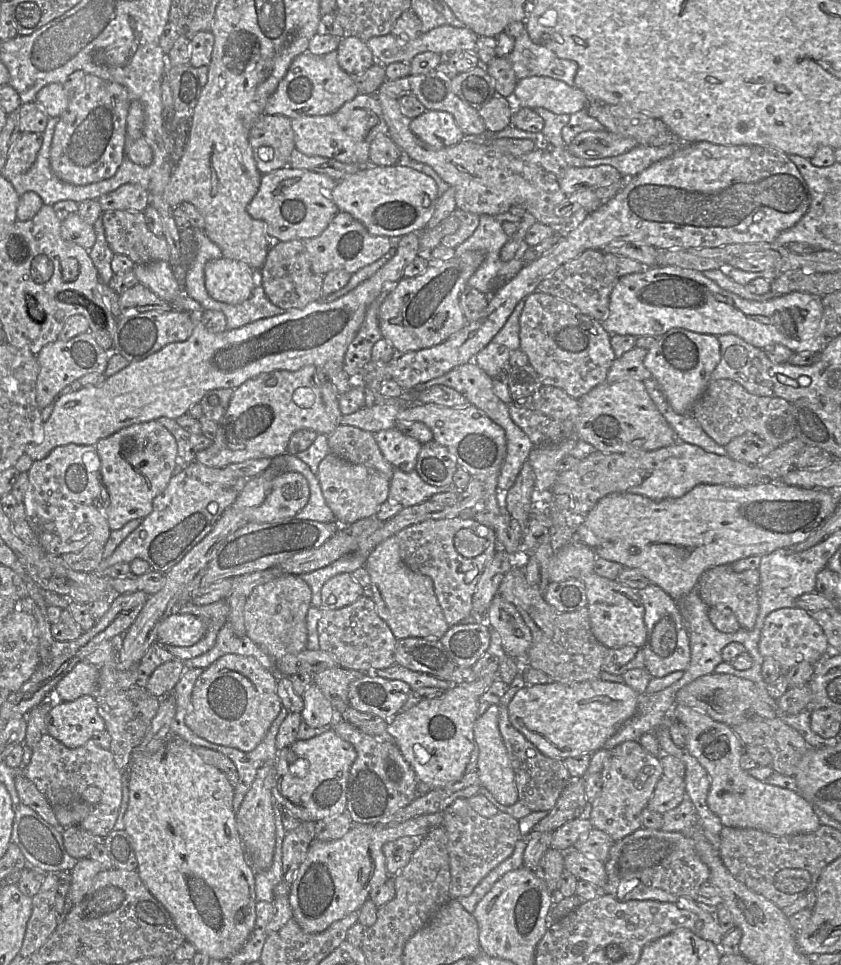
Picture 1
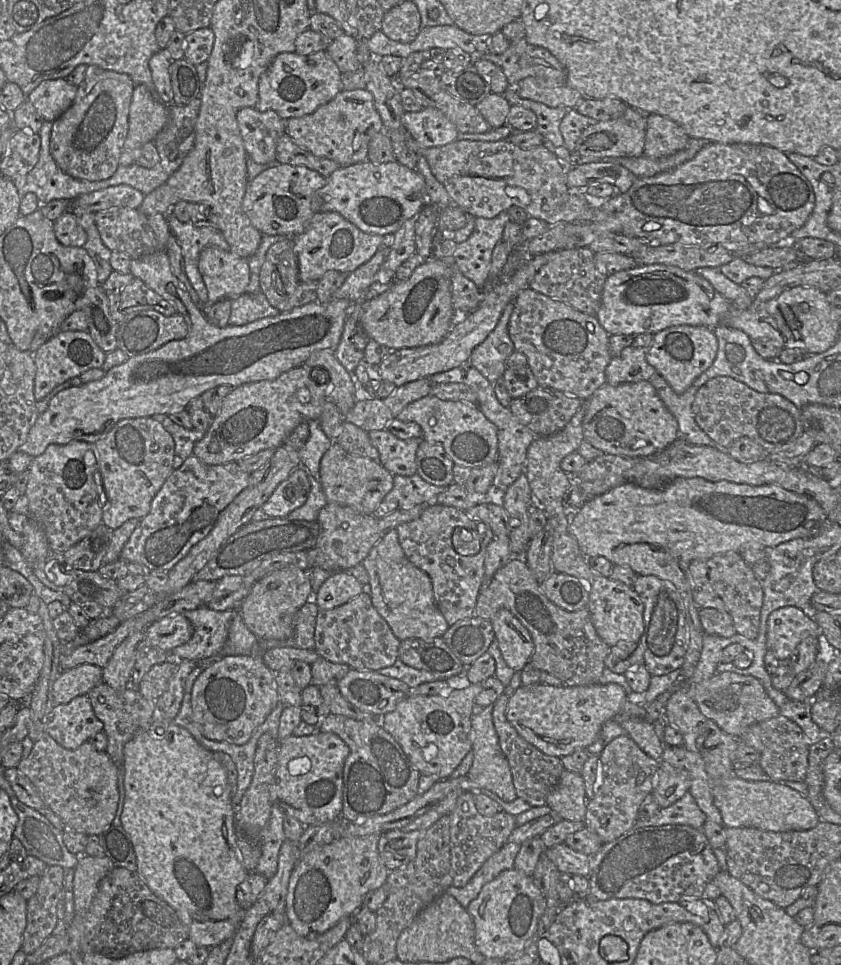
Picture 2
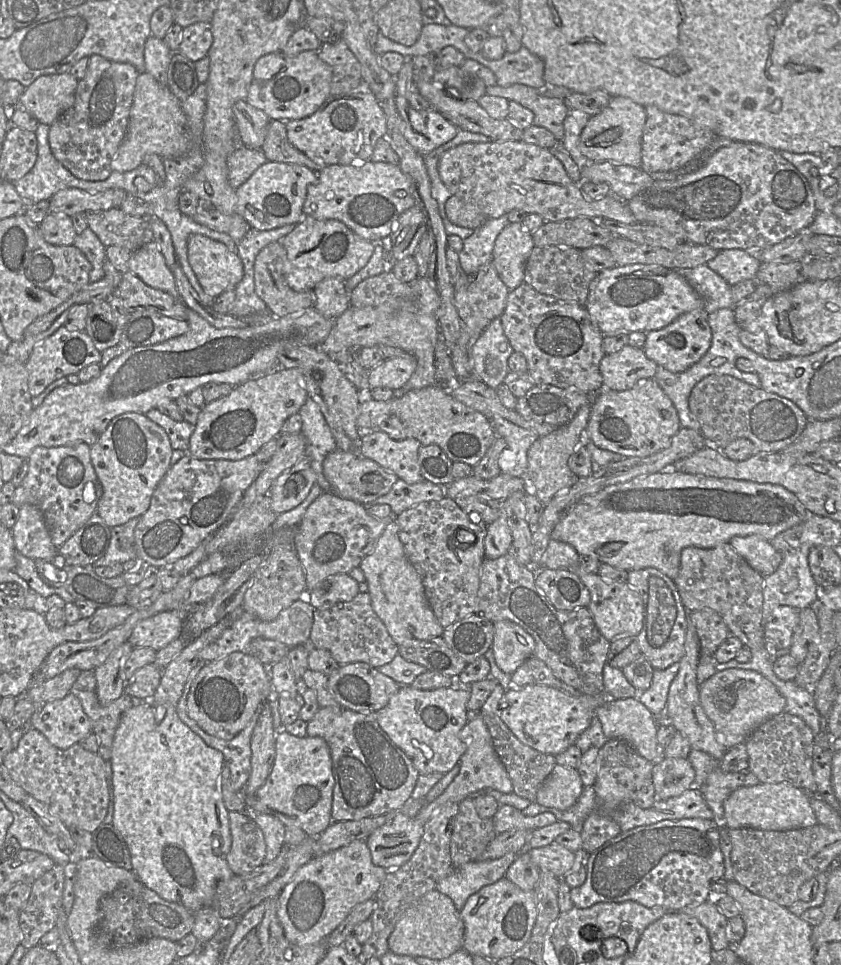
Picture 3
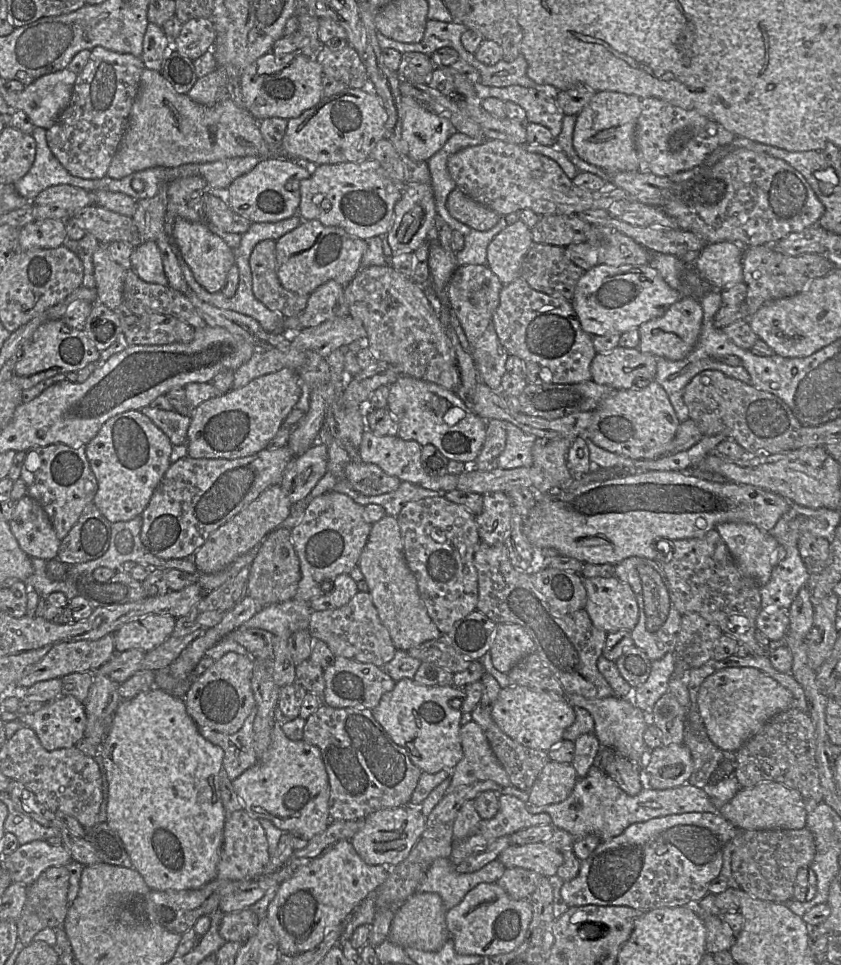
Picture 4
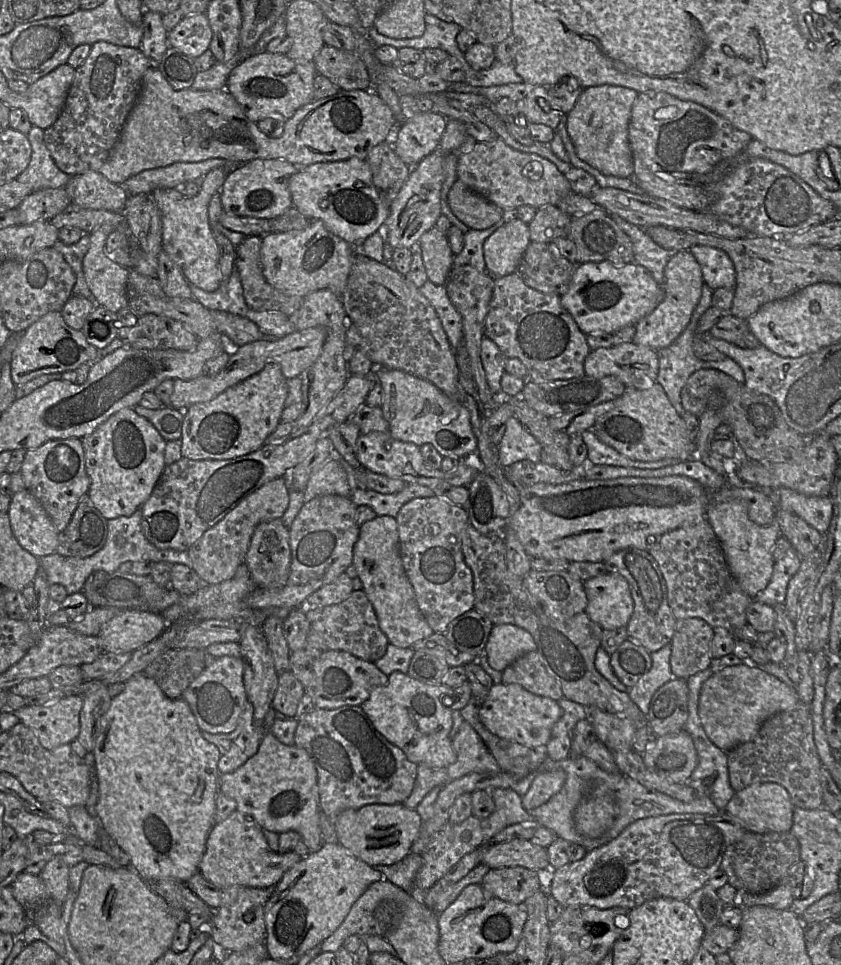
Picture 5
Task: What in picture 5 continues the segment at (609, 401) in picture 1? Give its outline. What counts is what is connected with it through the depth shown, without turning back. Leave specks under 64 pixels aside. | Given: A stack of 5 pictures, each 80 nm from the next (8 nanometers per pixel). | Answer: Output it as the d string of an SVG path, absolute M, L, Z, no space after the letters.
M657 382L649 389L639 390L626 387L621 396L614 401L614 407L599 417L591 428L597 437L622 455L637 461L658 461L662 459L677 459L688 461L695 454L695 443L689 440L688 430L683 418L677 413L663 387Z

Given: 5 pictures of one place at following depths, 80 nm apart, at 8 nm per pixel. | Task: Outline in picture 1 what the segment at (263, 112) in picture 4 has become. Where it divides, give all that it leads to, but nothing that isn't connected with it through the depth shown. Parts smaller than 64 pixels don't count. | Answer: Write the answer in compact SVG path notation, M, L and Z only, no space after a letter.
M308 51L297 56L291 63L287 73L279 82L275 92L270 96L265 106L265 114L282 115L289 119L300 116L328 115L336 112L343 104L359 94L352 76L345 72L337 60L337 51L323 55L314 55Z

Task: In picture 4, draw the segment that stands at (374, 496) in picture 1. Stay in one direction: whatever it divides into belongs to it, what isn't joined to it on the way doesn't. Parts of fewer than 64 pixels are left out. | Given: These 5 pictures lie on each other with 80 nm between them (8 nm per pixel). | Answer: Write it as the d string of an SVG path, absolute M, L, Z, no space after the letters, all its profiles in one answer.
M350 461L344 468L344 475L352 489L366 496L393 492L402 482L386 474L377 465L363 462Z

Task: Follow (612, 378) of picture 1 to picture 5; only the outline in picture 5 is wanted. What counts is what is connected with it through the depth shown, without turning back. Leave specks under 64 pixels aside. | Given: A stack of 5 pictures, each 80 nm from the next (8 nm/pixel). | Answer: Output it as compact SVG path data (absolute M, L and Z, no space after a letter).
M635 343L590 351L584 361L585 374L595 378L613 376L626 387L651 388L659 370L657 351Z

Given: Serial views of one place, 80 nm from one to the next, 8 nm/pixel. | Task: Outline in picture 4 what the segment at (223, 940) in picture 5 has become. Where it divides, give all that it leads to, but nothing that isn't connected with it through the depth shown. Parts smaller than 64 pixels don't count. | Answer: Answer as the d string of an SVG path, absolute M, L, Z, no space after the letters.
M249 908L226 913L219 926L219 934L226 942L246 943L257 931L259 917Z

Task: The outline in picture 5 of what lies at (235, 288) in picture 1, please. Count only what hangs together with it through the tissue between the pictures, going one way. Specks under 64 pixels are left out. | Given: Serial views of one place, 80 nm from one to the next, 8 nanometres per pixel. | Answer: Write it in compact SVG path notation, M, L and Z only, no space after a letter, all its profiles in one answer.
M214 168L203 179L193 180L200 189L195 196L185 196L176 188L157 188L151 194L162 221L162 250L181 268L189 284L206 291L216 291L222 283L219 248L209 226L208 207L212 196L219 192L230 170Z

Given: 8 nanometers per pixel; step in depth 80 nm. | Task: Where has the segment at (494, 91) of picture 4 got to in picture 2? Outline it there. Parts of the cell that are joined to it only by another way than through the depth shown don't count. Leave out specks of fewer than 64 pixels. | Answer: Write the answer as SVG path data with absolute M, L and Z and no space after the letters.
M515 87L507 89L502 95L504 95L510 105L520 105L536 114L537 126L535 130L544 137L543 146L551 152L554 152L554 148L564 146L560 124L570 109L566 107L549 107L540 102L524 99L519 96Z

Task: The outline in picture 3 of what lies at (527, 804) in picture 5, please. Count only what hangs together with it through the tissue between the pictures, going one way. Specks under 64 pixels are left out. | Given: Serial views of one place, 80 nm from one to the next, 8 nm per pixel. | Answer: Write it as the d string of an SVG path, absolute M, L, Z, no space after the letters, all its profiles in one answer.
M556 764L538 790L535 802L541 806L567 810L577 802L583 788L576 769Z

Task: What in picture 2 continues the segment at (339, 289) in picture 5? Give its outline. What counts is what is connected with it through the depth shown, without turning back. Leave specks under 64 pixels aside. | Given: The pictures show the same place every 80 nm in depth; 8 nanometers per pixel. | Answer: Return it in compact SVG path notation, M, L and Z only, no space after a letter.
M316 212L306 230L292 238L303 282L319 281L329 271L348 275L368 262L383 242L382 235L363 232L337 212Z

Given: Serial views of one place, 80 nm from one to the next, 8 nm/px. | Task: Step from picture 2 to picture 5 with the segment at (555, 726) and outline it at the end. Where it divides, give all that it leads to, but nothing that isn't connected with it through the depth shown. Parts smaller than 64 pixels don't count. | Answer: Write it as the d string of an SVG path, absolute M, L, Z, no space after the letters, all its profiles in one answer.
M501 683L492 686L479 711L479 718L499 738L534 749L547 745L552 738L552 728L562 714L563 710L557 701L533 694L519 684Z

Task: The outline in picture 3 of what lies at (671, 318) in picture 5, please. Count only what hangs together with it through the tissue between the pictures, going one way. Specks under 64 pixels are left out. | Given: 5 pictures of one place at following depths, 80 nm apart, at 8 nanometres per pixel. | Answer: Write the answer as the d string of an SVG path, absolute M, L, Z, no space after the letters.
M696 309L680 315L662 329L647 332L643 351L646 357L658 366L673 373L682 373L707 353L711 342L712 332L708 322L708 313L704 309Z

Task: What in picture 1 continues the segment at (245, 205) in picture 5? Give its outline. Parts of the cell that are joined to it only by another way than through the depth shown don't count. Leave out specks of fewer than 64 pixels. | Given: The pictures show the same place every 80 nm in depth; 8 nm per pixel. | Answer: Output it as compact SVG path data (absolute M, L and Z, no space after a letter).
M280 168L262 174L260 187L247 205L247 212L252 218L264 221L267 233L275 240L313 238L320 235L339 212L331 198L336 184L336 180L325 174L307 169Z

